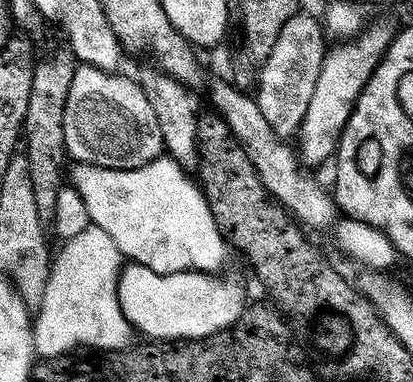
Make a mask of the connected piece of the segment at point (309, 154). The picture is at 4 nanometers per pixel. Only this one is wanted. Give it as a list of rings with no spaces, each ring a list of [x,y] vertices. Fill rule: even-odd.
[[[368,23],[358,36],[336,43],[328,51],[327,57],[325,57],[321,66],[321,74],[317,74],[317,86],[313,90],[313,99],[309,101],[309,110],[305,110],[305,118],[301,122],[297,133],[297,141],[299,140],[297,155],[304,165],[323,164],[327,159],[328,163],[336,155],[339,147],[339,136],[342,134],[345,125],[347,125],[349,114],[355,108],[355,103],[365,86],[365,82],[369,82],[373,70],[381,62],[387,47],[391,45],[392,35],[393,28],[390,28],[389,25]]]

